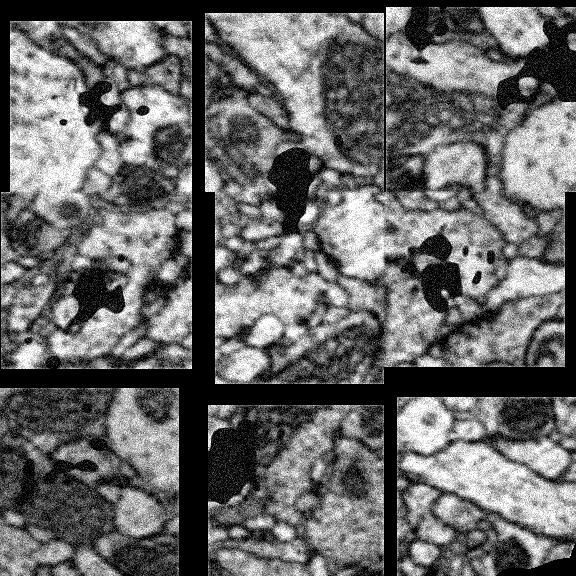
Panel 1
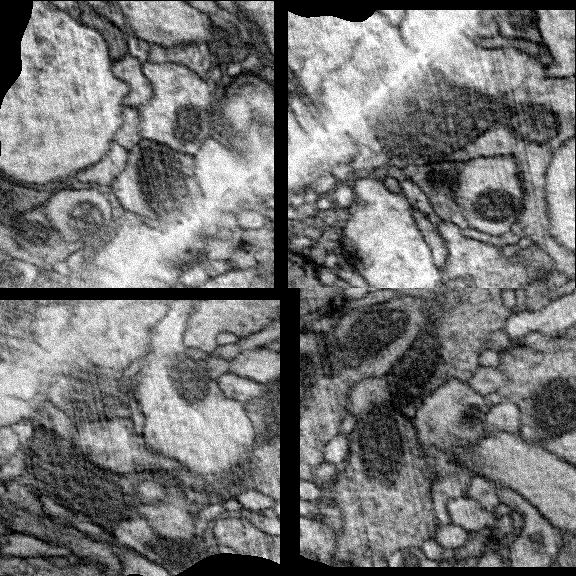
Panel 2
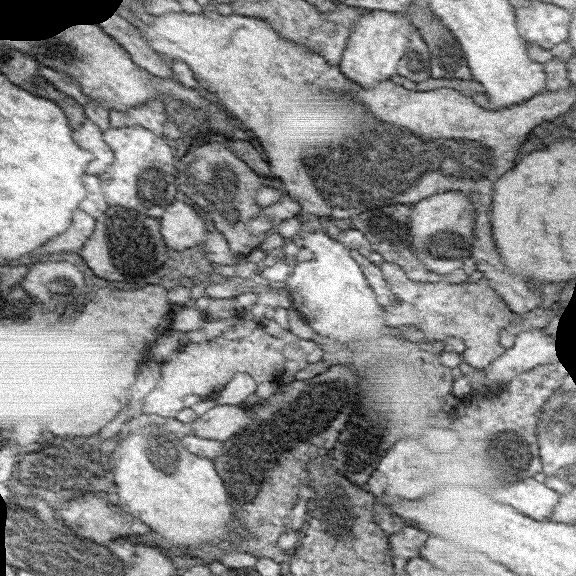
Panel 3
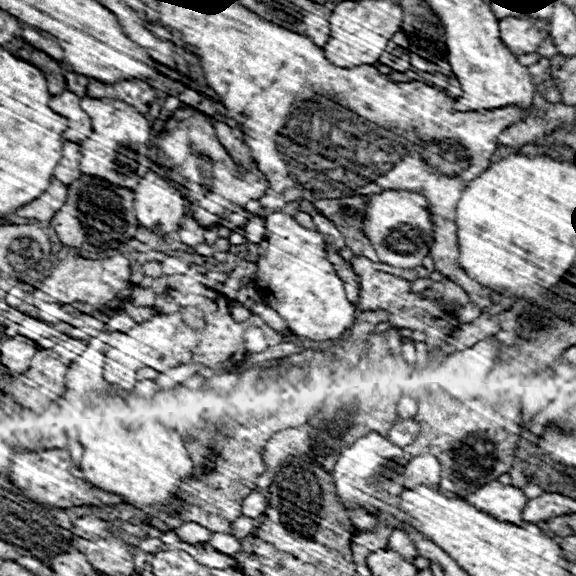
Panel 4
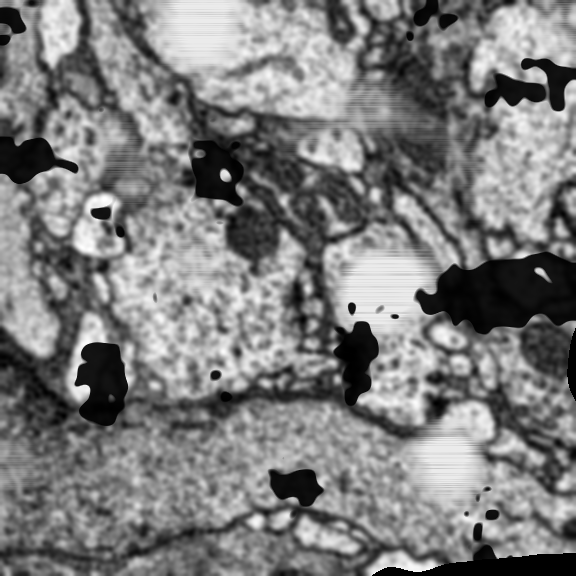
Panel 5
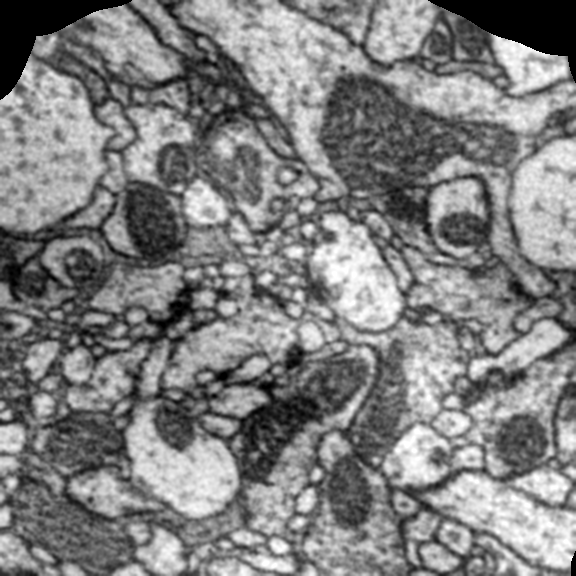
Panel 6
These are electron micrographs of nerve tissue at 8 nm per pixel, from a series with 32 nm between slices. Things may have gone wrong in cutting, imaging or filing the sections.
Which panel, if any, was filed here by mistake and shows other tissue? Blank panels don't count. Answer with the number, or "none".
5

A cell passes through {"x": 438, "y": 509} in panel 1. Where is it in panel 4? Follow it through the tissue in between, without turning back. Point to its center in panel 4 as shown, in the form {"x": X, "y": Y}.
{"x": 399, "y": 542}

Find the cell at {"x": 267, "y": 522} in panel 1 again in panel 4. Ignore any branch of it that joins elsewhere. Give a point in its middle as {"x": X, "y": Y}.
{"x": 192, "y": 532}

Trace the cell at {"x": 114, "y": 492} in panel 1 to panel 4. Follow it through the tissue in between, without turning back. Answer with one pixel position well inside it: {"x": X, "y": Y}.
{"x": 89, "y": 529}

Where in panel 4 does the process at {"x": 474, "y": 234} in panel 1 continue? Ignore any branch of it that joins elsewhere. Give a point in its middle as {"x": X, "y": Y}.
{"x": 378, "y": 290}

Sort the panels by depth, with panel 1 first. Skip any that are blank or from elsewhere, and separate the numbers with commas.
1, 3, 6, 2, 4

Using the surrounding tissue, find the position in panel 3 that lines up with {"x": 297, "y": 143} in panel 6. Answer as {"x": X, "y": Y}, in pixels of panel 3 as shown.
{"x": 276, "y": 164}

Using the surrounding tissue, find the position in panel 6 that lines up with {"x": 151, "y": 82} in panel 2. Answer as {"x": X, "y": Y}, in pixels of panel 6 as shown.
{"x": 134, "y": 125}

